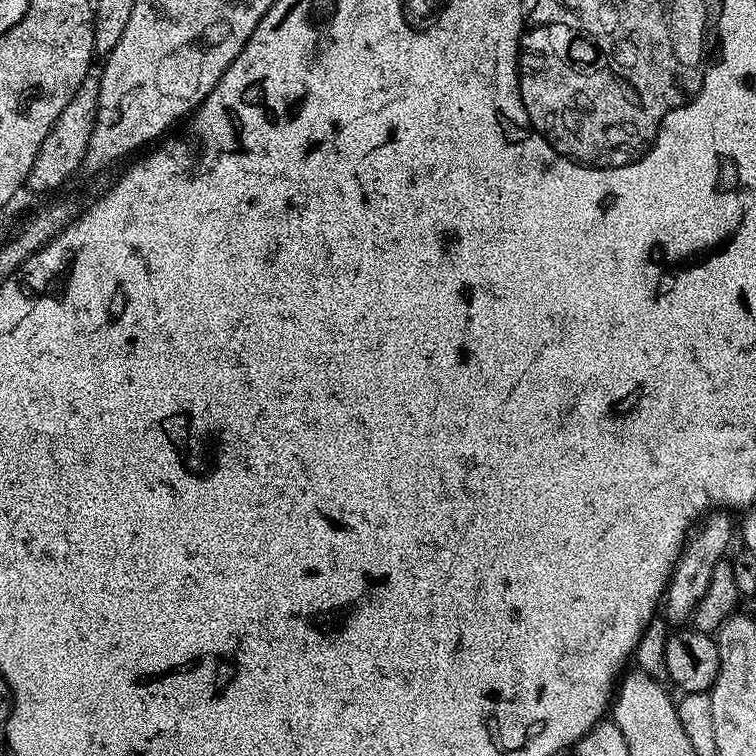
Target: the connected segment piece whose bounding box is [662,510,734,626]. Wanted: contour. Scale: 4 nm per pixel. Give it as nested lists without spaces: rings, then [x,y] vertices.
[[[716,510],[707,518],[701,519],[695,525],[694,531],[684,542],[684,548],[676,563],[676,569],[672,571],[672,577],[668,580],[668,587],[662,597],[662,612],[667,623],[672,626],[684,626],[692,619],[698,602],[706,594],[710,586],[710,578],[714,574],[714,566],[719,560],[725,559],[728,543],[734,540],[734,520],[727,511]]]

